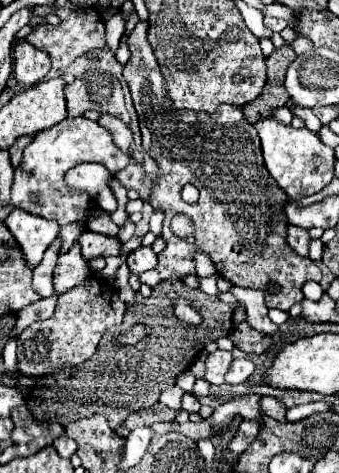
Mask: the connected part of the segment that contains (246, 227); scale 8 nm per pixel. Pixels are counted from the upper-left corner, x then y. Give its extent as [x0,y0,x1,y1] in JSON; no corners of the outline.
[123,21,321,311]

